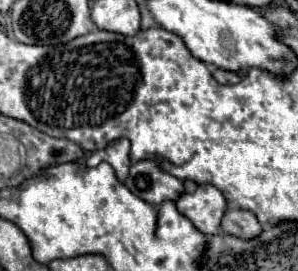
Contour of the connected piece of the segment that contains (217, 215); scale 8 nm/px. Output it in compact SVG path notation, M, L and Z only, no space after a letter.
M207 183L205 185L199 185L195 193L183 193L175 201L175 205L177 205L177 211L181 215L185 215L201 233L205 233L205 235L217 235L217 233L221 233L219 223L223 219L223 211L227 211L227 201L225 201L223 193L217 187L207 185Z

